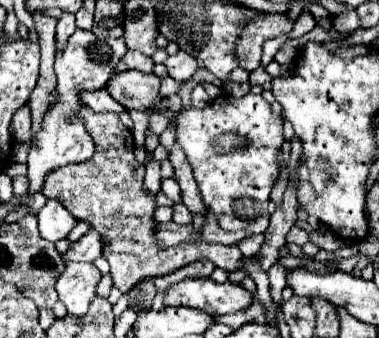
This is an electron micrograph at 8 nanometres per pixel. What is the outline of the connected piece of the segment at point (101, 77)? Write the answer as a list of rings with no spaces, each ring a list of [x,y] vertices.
[[[75,30],[75,34],[67,40],[65,48],[57,50],[55,54],[55,74],[57,74],[57,86],[55,86],[55,102],[45,112],[41,128],[33,136],[29,158],[27,158],[27,176],[31,180],[29,192],[39,192],[43,188],[47,172],[65,166],[65,164],[77,164],[85,162],[93,156],[93,138],[89,138],[89,132],[85,126],[81,126],[77,118],[77,110],[81,110],[83,102],[79,98],[81,92],[93,92],[107,84],[111,74],[115,72],[117,62],[127,52],[127,46],[123,38],[107,38],[99,40],[93,32],[87,30]]]

